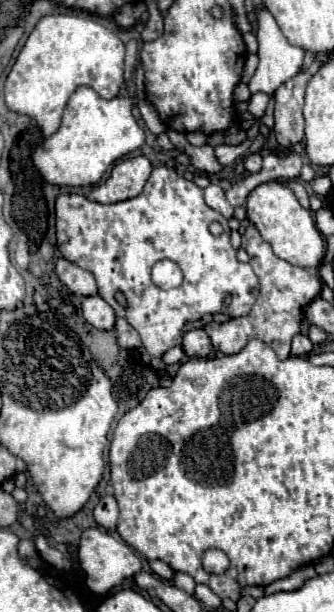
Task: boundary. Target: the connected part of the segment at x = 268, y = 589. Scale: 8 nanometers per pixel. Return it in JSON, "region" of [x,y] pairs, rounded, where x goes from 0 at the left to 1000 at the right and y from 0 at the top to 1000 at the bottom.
{"region":[[[925,922],[919,925],[898,926],[898,930],[889,930],[862,943],[799,956],[793,959],[793,972],[808,972],[835,966],[880,966],[898,961],[916,948],[946,941],[949,936],[937,923]]]}

